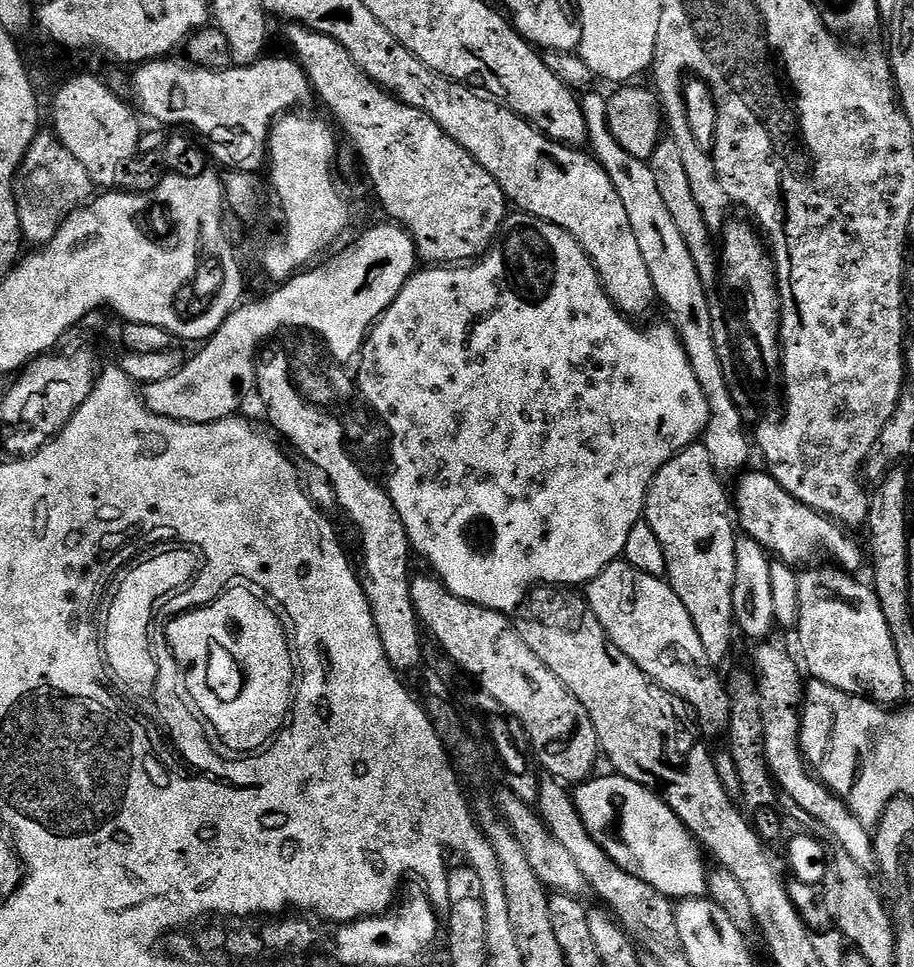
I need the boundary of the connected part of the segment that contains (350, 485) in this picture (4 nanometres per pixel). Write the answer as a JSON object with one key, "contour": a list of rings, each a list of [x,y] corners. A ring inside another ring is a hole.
{"contour":[[[265,347],[256,361],[255,395],[260,395],[261,402],[268,407],[269,422],[328,480],[336,495],[336,508],[344,511],[345,518],[356,531],[356,540],[360,543],[358,568],[362,573],[364,593],[390,666],[400,674],[419,669],[425,645],[420,642],[422,625],[410,598],[412,581],[408,572],[410,545],[406,526],[402,526],[402,518],[398,518],[387,491],[368,480],[367,474],[352,464],[351,454],[344,449],[343,423],[339,419],[336,421],[321,405],[305,399],[293,383],[292,368],[283,347],[272,347]]]}

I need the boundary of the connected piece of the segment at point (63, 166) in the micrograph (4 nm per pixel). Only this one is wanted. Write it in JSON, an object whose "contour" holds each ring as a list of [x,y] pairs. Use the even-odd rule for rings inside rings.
{"contour":[[[52,134],[36,137],[16,172],[14,187],[20,234],[32,246],[48,244],[64,219],[77,208],[85,207],[94,196],[92,179],[82,162],[78,162],[78,158],[74,158],[74,154]]]}

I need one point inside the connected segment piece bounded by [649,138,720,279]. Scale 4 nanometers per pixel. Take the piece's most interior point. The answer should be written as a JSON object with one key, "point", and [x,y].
{"point":[667,168]}

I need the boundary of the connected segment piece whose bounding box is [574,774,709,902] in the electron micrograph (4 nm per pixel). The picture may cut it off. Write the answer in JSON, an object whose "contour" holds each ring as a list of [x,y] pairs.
{"contour":[[[597,775],[575,785],[576,808],[590,837],[627,874],[649,883],[673,901],[703,897],[708,890],[709,869],[704,868],[702,849],[688,827],[649,788],[625,776],[611,775]]]}

